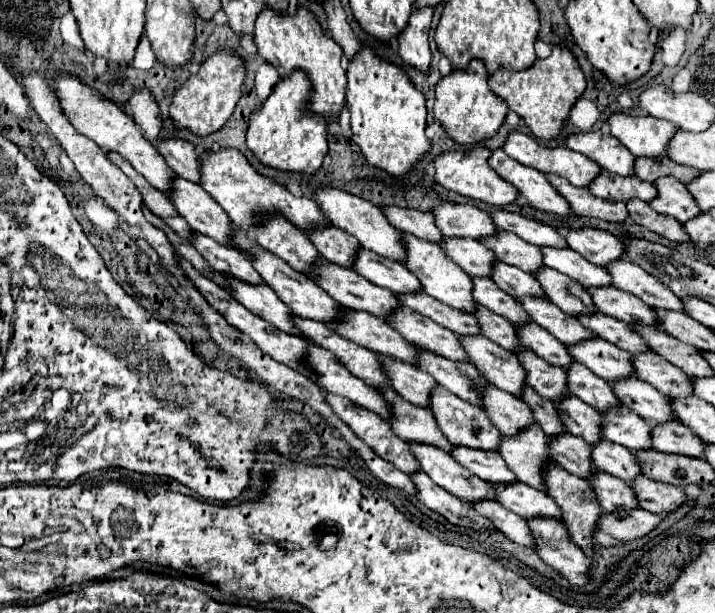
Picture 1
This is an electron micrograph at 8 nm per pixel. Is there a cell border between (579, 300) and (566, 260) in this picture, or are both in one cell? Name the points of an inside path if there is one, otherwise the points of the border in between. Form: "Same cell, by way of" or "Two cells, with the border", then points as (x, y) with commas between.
Two cells, with the border (545, 267), (553, 268), (569, 276), (572, 280), (576, 280), (577, 283), (584, 285), (584, 288), (588, 289)

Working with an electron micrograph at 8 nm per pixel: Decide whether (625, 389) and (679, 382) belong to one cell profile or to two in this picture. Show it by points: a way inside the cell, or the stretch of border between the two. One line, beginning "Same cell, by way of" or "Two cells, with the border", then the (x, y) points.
Two cells, with the border (635, 375), (636, 378), (651, 384), (658, 392), (671, 396), (673, 399)

